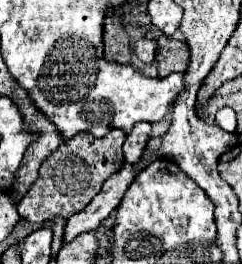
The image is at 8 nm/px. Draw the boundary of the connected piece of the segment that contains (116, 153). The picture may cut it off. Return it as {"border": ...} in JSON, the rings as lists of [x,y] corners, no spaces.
{"border":[[[110,130],[104,138],[94,138],[92,134],[78,134],[70,140],[62,140],[58,150],[52,152],[40,166],[38,180],[18,202],[20,216],[28,222],[42,224],[56,216],[68,218],[84,210],[86,204],[100,192],[102,182],[124,166],[124,138],[126,134],[122,130]]]}

